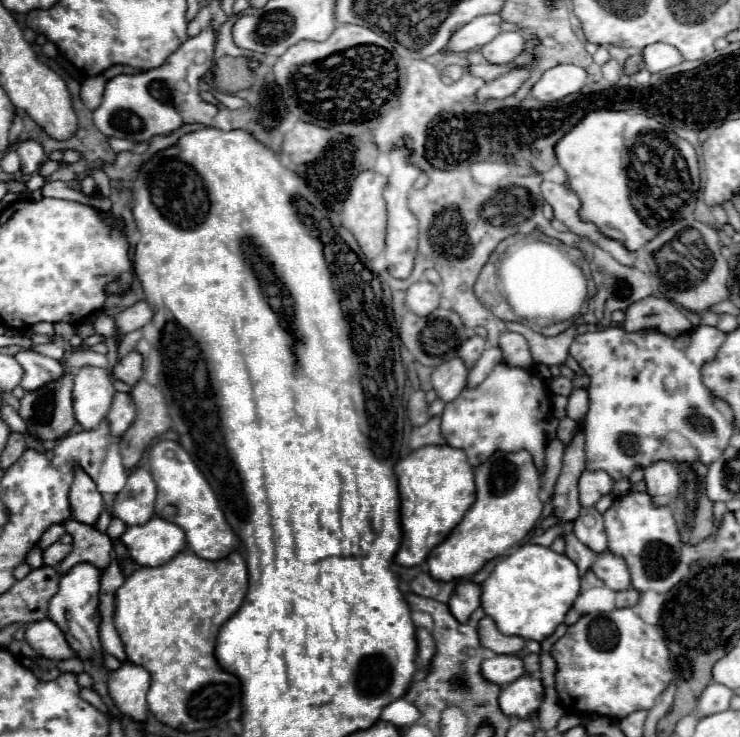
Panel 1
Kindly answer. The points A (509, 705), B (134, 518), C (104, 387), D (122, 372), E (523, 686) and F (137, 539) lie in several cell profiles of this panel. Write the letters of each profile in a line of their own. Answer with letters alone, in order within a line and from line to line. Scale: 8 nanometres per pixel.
A E
B
C
D
F

